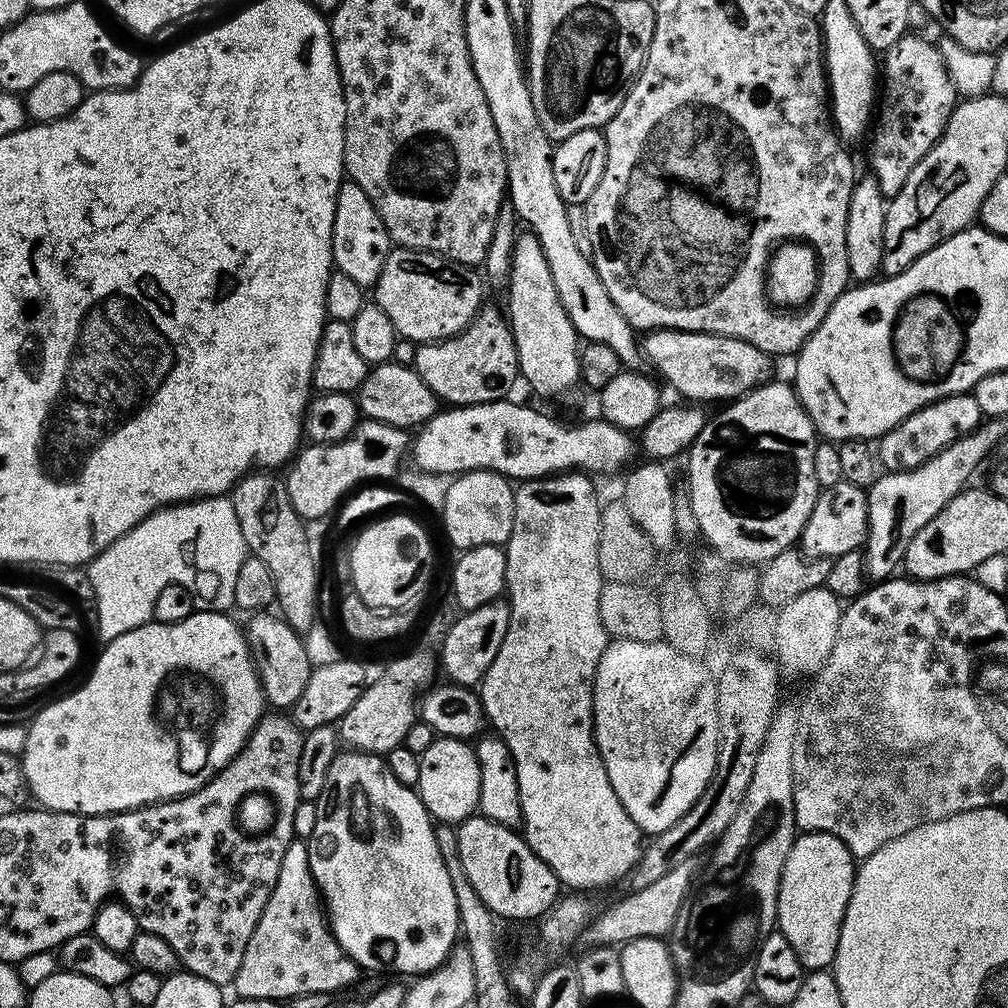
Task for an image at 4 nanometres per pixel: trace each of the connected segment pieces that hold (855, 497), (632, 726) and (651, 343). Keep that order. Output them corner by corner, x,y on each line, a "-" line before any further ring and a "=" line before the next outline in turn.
840,480
829,488
820,488
814,510
806,518
798,544
804,555
832,560
847,552
855,552
863,545
868,534
868,498
865,489
=
613,639
606,646
602,658
598,662
596,677
592,683
592,727
596,729
596,745
600,751
602,762
606,766
606,774
610,778
610,786
614,786
614,794
622,802
626,814
634,818
634,822
640,828
641,833
655,834
664,832
678,818
682,818
694,806
694,802
706,790
710,778
714,774
716,765
716,750
720,742
720,727
718,726
718,702
716,701
717,677
708,673
708,668
695,656
687,656
674,646
664,643
663,640
654,642
630,642
629,640
=
651,329
640,342
641,355
659,370
669,384
687,401
731,402
769,379
771,357
752,343
708,332

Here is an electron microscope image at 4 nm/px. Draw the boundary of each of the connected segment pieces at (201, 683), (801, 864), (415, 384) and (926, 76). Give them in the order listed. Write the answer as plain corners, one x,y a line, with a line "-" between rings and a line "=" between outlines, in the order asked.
193,610
190,618
182,618
182,622
177,624
149,622
107,641
88,676
88,681
81,688
74,689
69,696
46,705
33,718
32,725
27,725
28,737
24,743
22,763
24,783
28,785
31,799
36,799
41,809
50,812
108,816
111,812
129,812
132,808
144,808
147,804
177,800
213,780
242,751
245,742
256,728
256,723
266,712
264,690
260,686
260,676
256,672
256,663
252,660
252,651
248,649
248,637
242,631
241,625
239,628
230,617
231,615
222,612
=
806,832
793,842
780,879
776,922
804,969
824,970
835,961
856,870
852,852
830,834
=
389,362
375,365
362,382
360,391
355,393
359,411
369,420
386,422
395,428
419,429
438,411
438,401
430,386
422,382
415,367
=
905,34
883,53
882,79
878,84
878,111
870,124
872,141
868,144
868,164
885,198
896,196
898,190
902,190
906,178
910,178
910,170
914,170
914,166
918,166
918,162
922,162
922,158
926,158
930,149
940,141
946,130
946,122
950,122
950,114
956,109
957,103
956,87
935,43
923,40
920,34

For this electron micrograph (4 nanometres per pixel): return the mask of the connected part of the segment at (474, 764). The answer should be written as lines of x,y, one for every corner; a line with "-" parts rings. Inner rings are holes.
437,738
420,756
420,773
416,788
433,821
456,826
473,815
480,807
480,771
475,747
462,740

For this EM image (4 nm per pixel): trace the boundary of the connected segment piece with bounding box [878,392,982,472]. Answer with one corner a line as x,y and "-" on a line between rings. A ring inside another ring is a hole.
963,392
950,398
942,398
930,406
922,406
922,410
914,410
914,414
898,422
898,426
891,428
885,436
879,437
879,463
890,472
917,468
958,438
970,434
980,423
982,417
978,410
978,402
971,394

